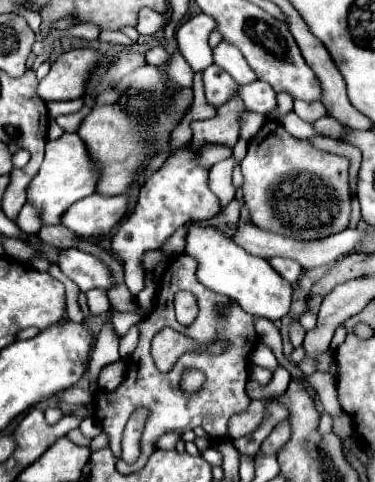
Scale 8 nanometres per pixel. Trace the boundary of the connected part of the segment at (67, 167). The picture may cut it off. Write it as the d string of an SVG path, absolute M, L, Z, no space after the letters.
M63 133L59 139L47 141L45 161L39 173L27 185L27 203L31 203L39 211L43 227L57 225L61 221L63 211L67 211L69 205L95 191L95 181L95 167L87 155L87 149L83 147L83 141L75 133Z

